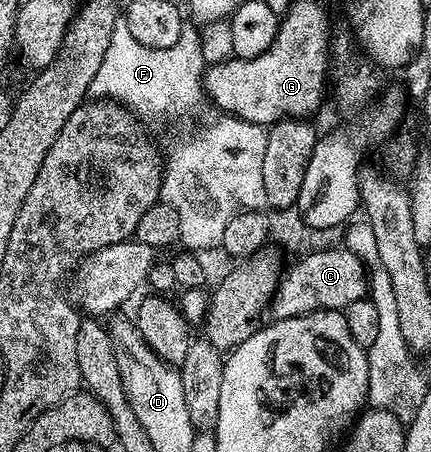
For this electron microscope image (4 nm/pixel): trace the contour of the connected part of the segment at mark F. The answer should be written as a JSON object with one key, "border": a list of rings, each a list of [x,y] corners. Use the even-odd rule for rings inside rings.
{"border":[[[116,27],[109,39],[109,51],[105,51],[107,65],[101,63],[102,69],[119,69],[123,79],[119,89],[111,81],[109,98],[114,99],[135,115],[140,122],[155,123],[155,109],[183,109],[183,119],[194,116],[206,102],[206,90],[203,88],[203,75],[206,61],[203,46],[193,41],[175,43],[171,49],[150,49],[137,39],[125,27]],[[195,77],[195,81],[191,81]]]}

